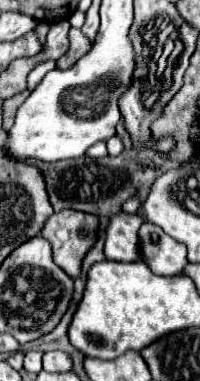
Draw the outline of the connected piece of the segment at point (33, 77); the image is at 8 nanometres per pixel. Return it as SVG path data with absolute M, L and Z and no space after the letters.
M47 60L37 65L28 75L28 91L32 92L38 85L38 83L40 83L40 81L43 79L44 75L49 71L53 70L54 68L56 68L56 61L54 60Z

